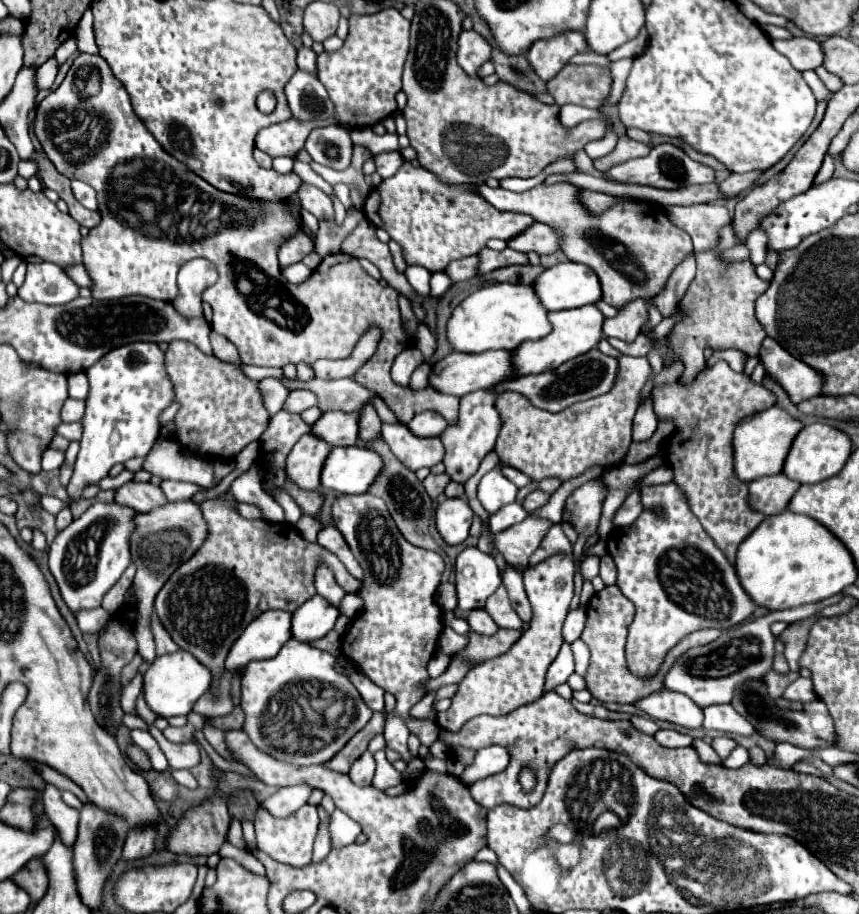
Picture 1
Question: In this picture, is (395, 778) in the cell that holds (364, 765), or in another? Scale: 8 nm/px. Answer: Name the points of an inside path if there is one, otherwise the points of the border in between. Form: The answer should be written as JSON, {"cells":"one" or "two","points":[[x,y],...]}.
{"cells":"two","points":[[372,784],[372,780],[374,778],[375,770],[377,767],[376,760],[374,759],[373,754]]}

